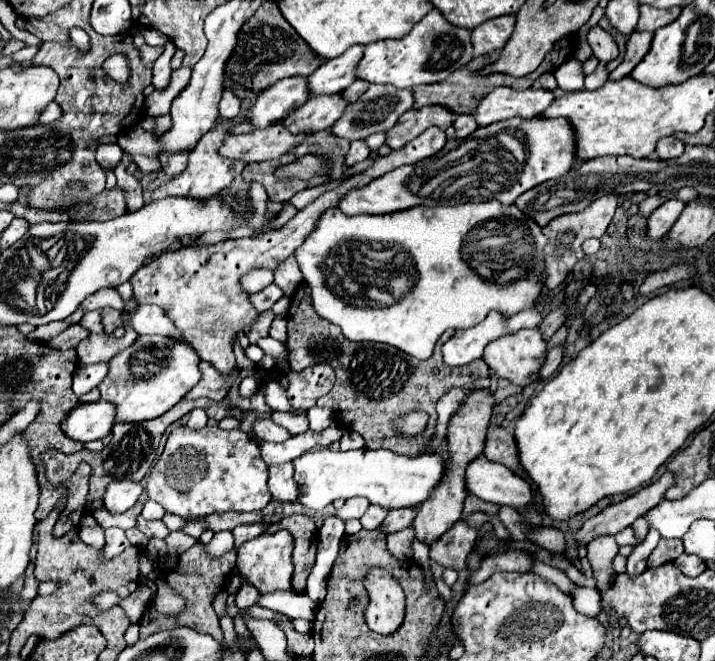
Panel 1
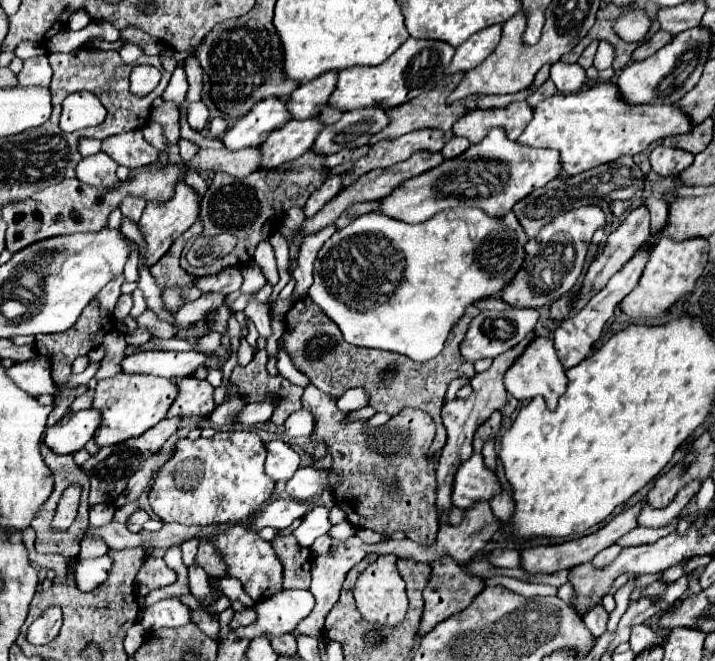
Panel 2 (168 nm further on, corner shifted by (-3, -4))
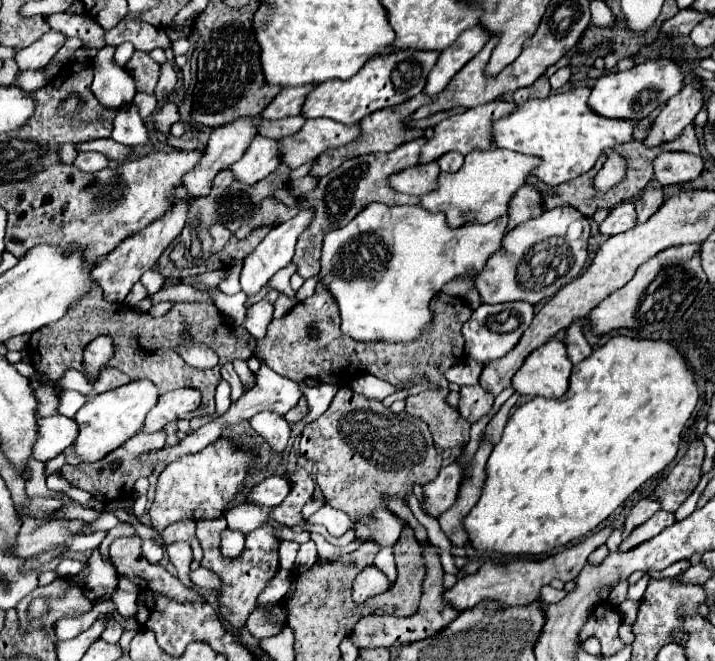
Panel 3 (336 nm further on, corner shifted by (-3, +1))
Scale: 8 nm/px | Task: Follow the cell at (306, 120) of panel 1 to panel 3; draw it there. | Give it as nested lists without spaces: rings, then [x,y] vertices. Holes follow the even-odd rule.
[[[259,134],[253,138],[243,158],[231,166],[231,170],[237,180],[245,184],[255,184],[269,176],[281,162],[283,160],[279,156],[279,142],[275,138]]]

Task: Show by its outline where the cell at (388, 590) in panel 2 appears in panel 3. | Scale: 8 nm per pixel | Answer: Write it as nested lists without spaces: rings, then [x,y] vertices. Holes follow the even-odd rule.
[[[375,564],[363,568],[363,572],[357,574],[353,582],[353,600],[357,604],[363,604],[371,596],[377,596],[381,592],[389,590],[389,578],[383,570],[379,570]]]

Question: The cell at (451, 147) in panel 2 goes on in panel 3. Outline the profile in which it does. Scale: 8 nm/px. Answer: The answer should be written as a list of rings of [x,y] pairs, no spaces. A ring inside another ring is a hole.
[[[447,152],[437,162],[439,162],[439,166],[441,166],[443,172],[457,172],[461,168],[461,164],[463,164],[463,158],[465,156],[461,152]]]

